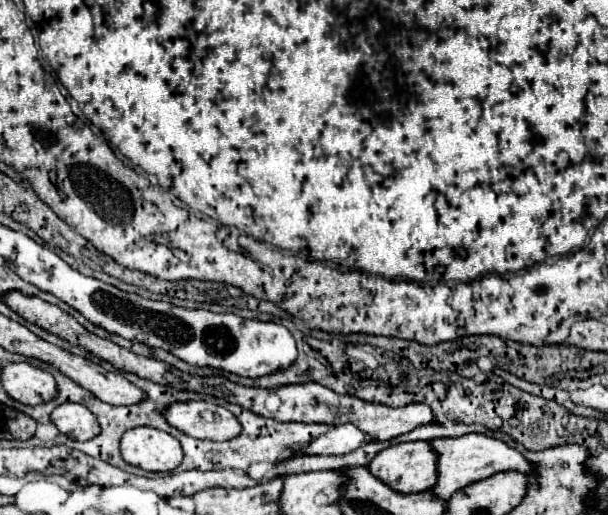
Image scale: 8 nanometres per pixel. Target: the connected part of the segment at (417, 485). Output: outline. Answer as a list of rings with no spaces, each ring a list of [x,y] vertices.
[[[413,441],[413,443],[397,443],[383,449],[375,459],[367,465],[371,475],[379,481],[389,485],[397,493],[421,493],[435,485],[437,471],[435,471],[435,453],[431,451],[427,441]]]

